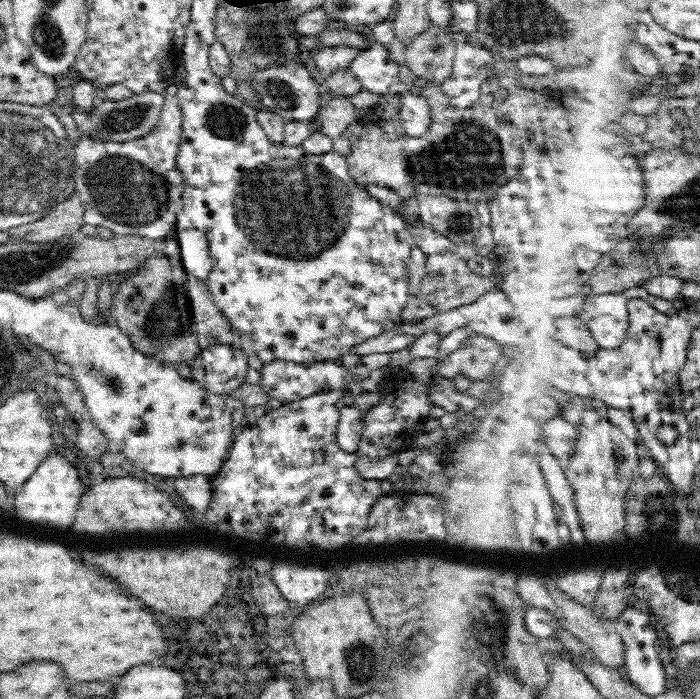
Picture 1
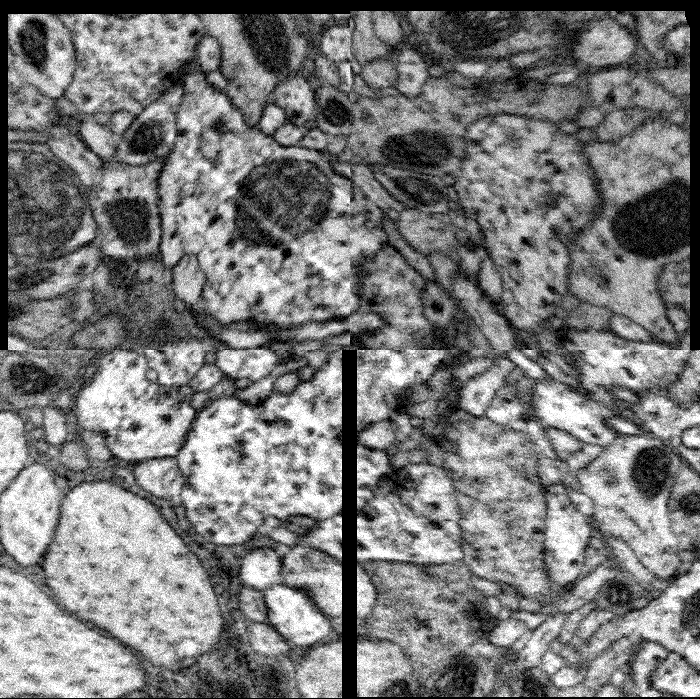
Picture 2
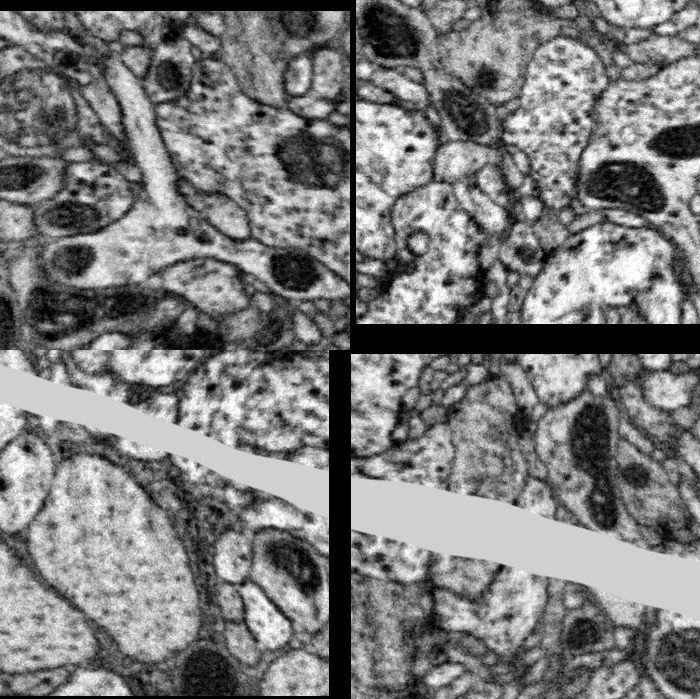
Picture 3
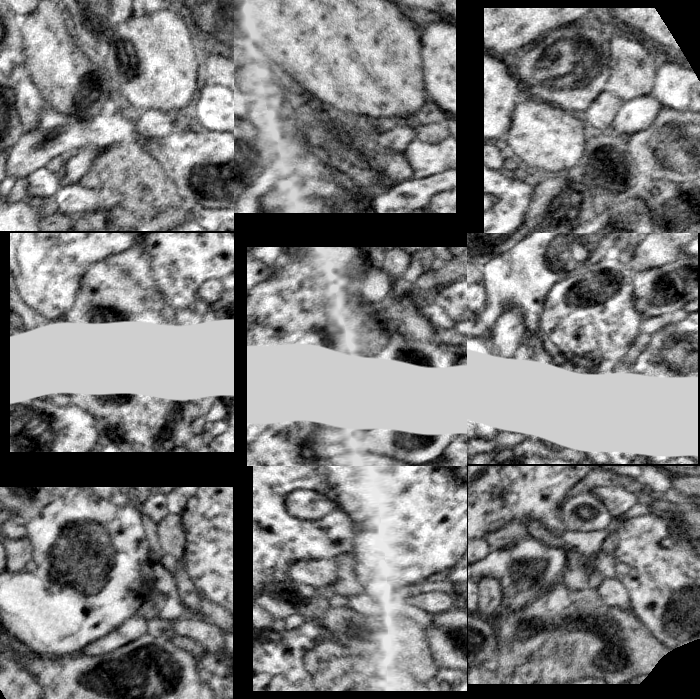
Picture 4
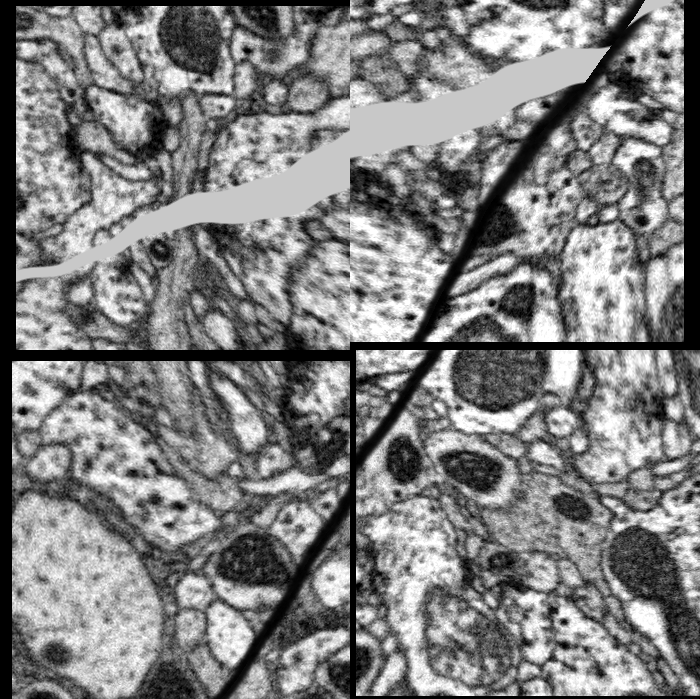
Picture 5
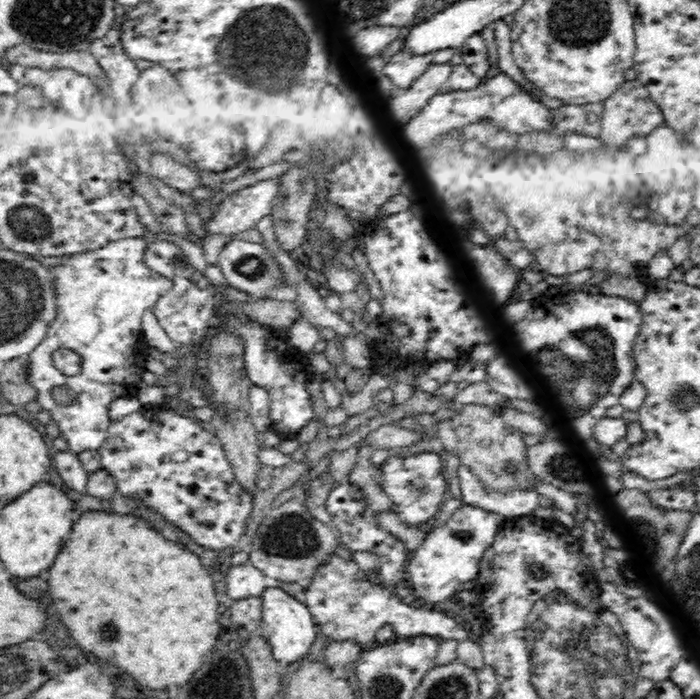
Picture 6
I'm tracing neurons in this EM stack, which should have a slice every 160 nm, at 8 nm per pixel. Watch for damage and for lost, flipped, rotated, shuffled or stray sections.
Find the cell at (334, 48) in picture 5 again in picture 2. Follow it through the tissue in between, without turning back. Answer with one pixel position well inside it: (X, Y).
(366, 44)

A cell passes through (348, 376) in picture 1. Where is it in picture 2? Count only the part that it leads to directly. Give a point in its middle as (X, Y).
(256, 361)

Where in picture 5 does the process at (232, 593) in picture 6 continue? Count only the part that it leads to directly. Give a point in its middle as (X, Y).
(194, 590)

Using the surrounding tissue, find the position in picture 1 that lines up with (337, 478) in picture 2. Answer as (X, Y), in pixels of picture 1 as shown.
(356, 508)

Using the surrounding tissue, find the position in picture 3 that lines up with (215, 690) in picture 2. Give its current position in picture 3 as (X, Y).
(195, 676)

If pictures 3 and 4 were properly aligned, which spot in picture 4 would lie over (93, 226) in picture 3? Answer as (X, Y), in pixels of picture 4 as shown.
(560, 292)

